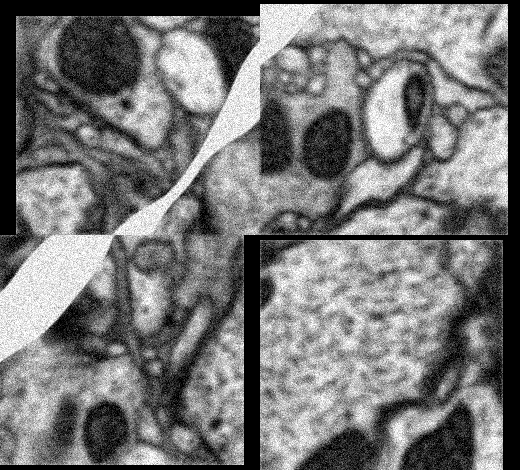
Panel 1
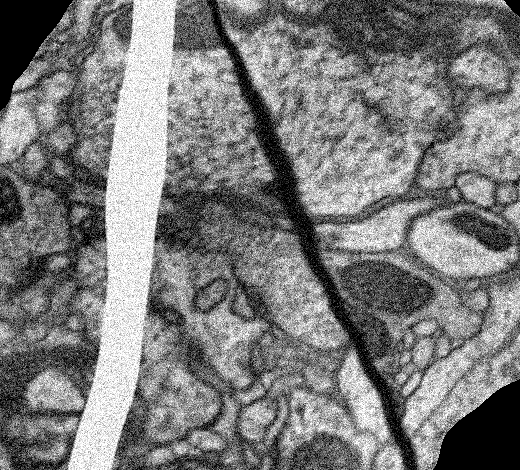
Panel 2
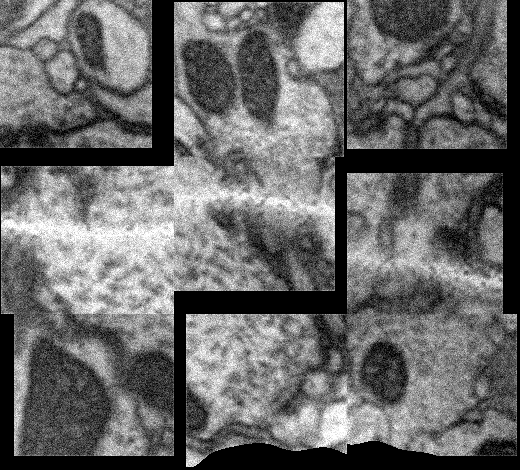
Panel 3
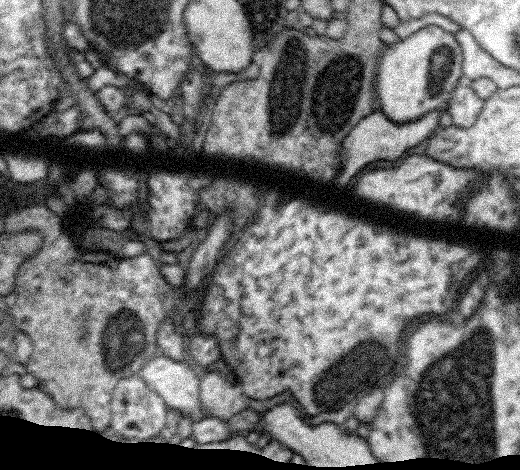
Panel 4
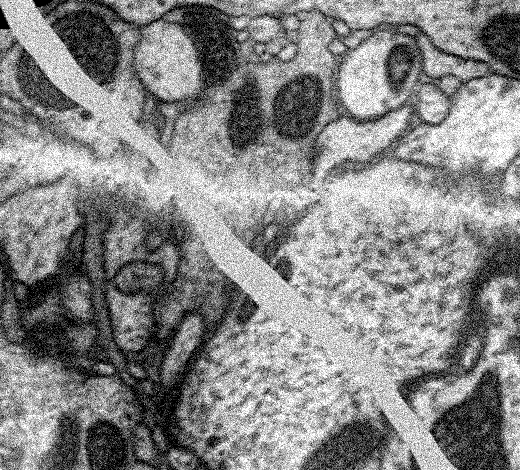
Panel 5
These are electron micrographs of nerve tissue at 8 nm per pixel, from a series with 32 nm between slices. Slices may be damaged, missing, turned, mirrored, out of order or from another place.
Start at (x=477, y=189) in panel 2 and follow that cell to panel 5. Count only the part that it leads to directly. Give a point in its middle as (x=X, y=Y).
(x=432, y=106)

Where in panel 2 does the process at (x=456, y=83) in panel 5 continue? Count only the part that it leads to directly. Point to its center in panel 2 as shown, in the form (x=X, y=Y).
(x=505, y=193)

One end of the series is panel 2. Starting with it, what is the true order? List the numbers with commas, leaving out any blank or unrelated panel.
2, 3, 4, 1, 5

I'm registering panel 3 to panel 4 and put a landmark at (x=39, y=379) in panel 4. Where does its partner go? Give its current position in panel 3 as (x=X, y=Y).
(x=464, y=411)

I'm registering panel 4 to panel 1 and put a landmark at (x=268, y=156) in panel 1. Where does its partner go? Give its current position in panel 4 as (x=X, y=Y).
(x=285, y=109)

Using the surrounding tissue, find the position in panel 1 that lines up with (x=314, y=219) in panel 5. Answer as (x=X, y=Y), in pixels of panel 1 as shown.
(x=303, y=249)

